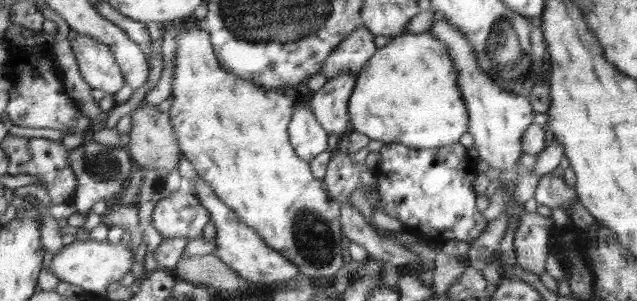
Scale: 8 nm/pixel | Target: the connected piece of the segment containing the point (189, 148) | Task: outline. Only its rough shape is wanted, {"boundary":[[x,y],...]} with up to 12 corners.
{"boundary":[[178,39],[181,153],[300,275],[333,285],[341,207],[287,129],[297,105]]}

